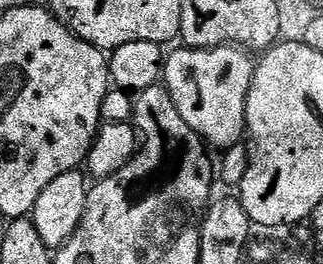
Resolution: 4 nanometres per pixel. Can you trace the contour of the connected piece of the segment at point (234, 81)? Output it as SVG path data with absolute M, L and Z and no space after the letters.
M233 45L216 49L178 48L172 53L170 50L162 80L171 92L173 103L177 103L177 111L181 111L181 119L212 150L222 151L240 144L247 133L247 96L253 83L256 58L248 50Z

